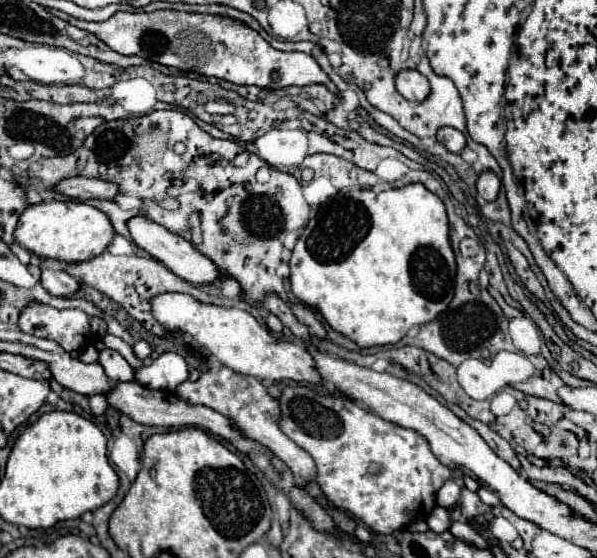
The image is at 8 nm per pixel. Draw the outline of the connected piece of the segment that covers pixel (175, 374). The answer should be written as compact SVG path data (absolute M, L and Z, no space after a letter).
M166 352L158 356L150 366L142 366L140 370L136 370L136 382L152 390L174 392L186 378L186 362L176 352Z

